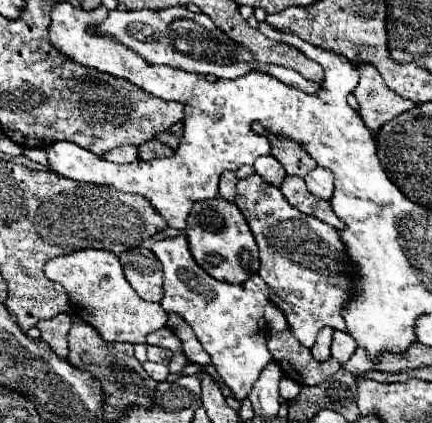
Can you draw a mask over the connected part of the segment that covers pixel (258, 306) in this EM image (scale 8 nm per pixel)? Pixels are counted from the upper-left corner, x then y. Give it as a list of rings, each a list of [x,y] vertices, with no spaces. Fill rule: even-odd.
[[[184,234],[158,240],[152,246],[152,252],[158,256],[164,270],[164,298],[160,306],[166,312],[182,316],[194,328],[198,340],[212,356],[212,366],[220,372],[220,378],[230,388],[232,396],[248,394],[258,380],[260,370],[272,360],[272,354],[266,348],[266,336],[260,328],[260,322],[266,324],[264,308],[270,302],[264,280],[258,274],[252,274],[244,284],[214,280],[204,274],[192,258]]]

